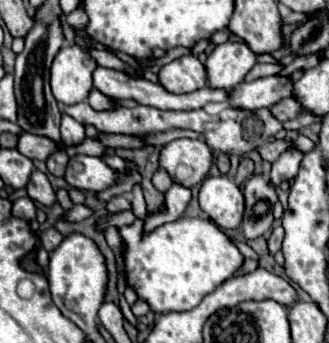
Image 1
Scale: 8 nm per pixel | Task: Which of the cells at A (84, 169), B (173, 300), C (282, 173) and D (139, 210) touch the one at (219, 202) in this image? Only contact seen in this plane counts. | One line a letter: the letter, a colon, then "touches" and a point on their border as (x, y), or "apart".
A: apart
B: touches (214, 223)
C: apart
D: apart

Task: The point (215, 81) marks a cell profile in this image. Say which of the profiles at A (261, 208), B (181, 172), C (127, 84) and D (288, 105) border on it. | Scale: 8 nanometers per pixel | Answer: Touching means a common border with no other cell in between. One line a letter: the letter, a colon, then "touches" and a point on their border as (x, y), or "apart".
A: apart
B: apart
C: touches (217, 88)
D: apart

